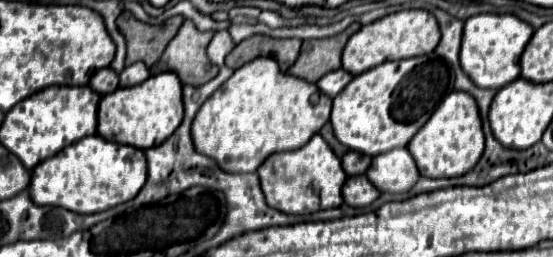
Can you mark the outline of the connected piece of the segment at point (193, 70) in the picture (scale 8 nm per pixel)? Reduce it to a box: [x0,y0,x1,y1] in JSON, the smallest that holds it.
[152,20,218,84]

